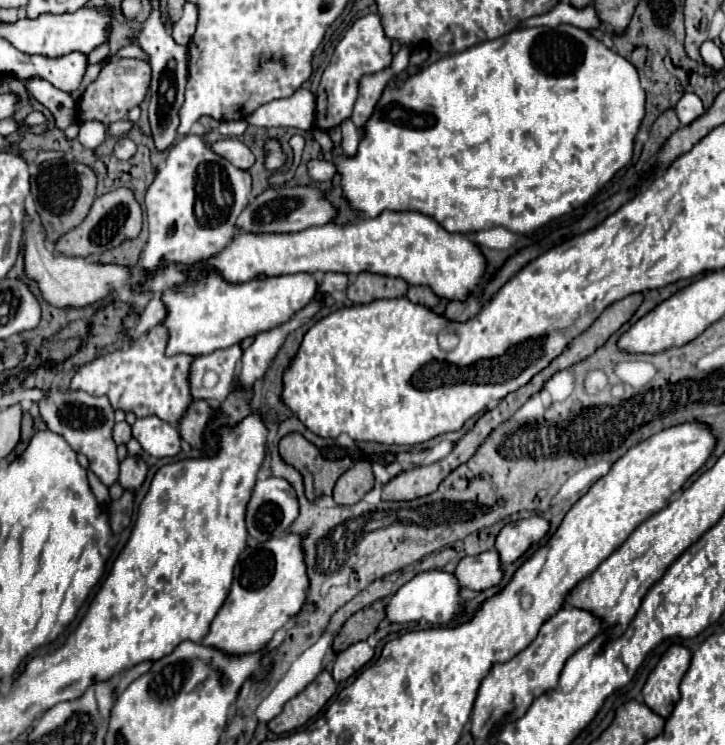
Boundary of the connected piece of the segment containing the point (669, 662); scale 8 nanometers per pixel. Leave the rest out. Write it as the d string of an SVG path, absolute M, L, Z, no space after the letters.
M672 644L662 658L658 660L656 668L650 672L642 696L646 706L660 714L662 718L668 718L674 710L676 702L680 700L680 682L690 666L690 652L682 644Z

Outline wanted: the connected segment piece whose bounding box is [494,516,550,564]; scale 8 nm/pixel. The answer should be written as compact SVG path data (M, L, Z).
M530 516L526 520L516 520L506 524L494 542L494 550L500 554L502 564L518 560L532 544L542 540L548 532L548 520L542 516Z

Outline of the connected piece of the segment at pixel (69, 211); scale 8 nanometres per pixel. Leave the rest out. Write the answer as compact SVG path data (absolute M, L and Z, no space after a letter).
M46 162L32 178L32 194L36 200L36 212L46 230L46 240L56 242L62 234L76 228L88 214L96 198L96 172L80 162Z

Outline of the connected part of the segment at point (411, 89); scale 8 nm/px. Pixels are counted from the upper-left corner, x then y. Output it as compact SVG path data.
M560 24L556 28L522 28L512 30L508 36L486 40L464 52L440 58L438 62L432 62L418 74L412 74L394 86L388 84L380 96L380 102L376 104L372 118L364 122L364 134L360 136L358 152L354 156L340 156L332 162L336 166L336 174L340 174L342 178L342 198L346 198L350 208L360 212L362 218L374 218L384 210L416 210L438 220L448 232L468 234L502 226L516 234L528 234L538 230L546 222L560 218L572 212L574 208L586 204L604 184L612 180L612 176L620 168L624 168L632 160L634 136L644 120L644 104L646 92L640 84L636 68L586 30L576 28L572 24Z

